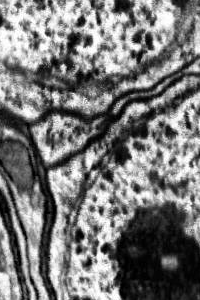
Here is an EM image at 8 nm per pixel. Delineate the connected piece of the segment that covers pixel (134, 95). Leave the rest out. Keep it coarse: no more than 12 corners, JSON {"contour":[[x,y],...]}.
{"contour":[[170,79],[150,91],[120,97],[92,121],[62,111],[30,125],[44,167],[84,151],[116,119],[124,105],[162,93]]}

